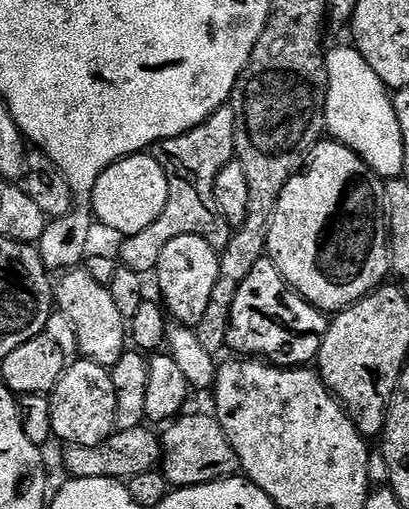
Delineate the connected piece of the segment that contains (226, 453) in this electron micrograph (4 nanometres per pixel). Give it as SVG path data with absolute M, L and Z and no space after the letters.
M184 413L164 430L167 431L161 434L161 469L172 487L204 486L210 482L220 482L222 478L232 477L240 469L237 452L233 452L233 444L229 444L229 436L225 436L214 413Z

